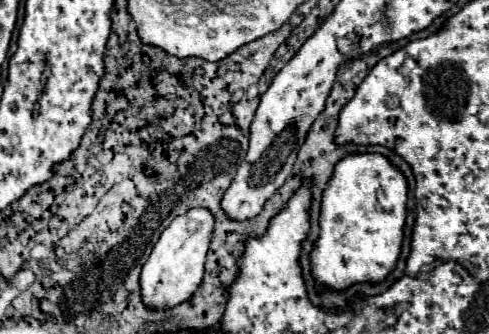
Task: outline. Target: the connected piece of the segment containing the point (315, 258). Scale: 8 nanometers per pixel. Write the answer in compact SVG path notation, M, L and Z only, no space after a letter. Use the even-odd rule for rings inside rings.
M349 153L337 161L333 177L321 195L319 237L309 253L311 275L317 287L345 291L357 283L381 283L395 269L403 247L403 227L407 217L407 177L391 159L379 153Z

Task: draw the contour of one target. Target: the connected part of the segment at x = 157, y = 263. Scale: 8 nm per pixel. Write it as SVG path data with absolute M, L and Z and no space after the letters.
M195 207L185 215L173 219L173 223L161 233L147 263L141 271L141 299L149 309L173 309L195 293L203 279L203 263L209 249L209 233L213 229L213 215L207 209Z

